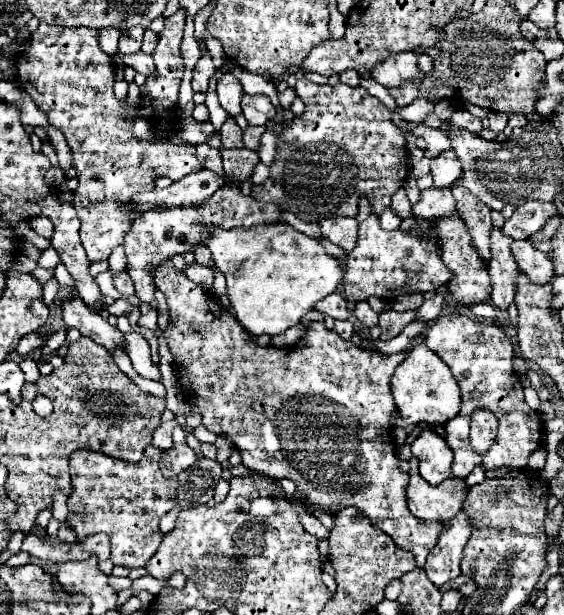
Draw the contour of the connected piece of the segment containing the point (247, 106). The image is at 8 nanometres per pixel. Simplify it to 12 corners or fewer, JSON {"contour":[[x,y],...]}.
{"contour":[[242,96],[242,114],[250,126],[276,116],[268,96]]}

